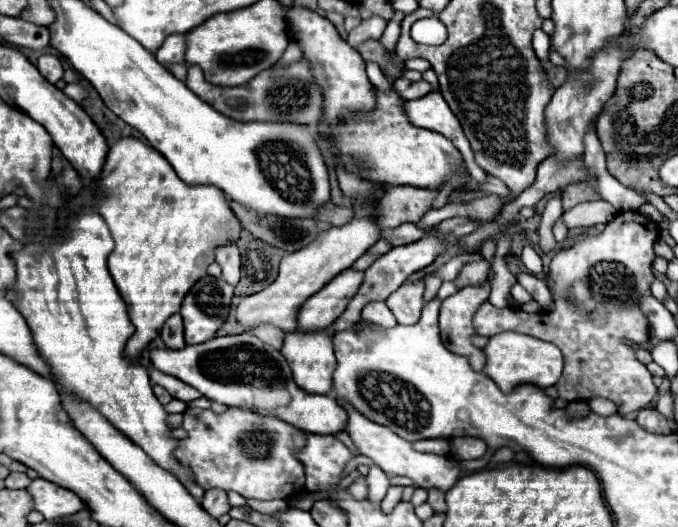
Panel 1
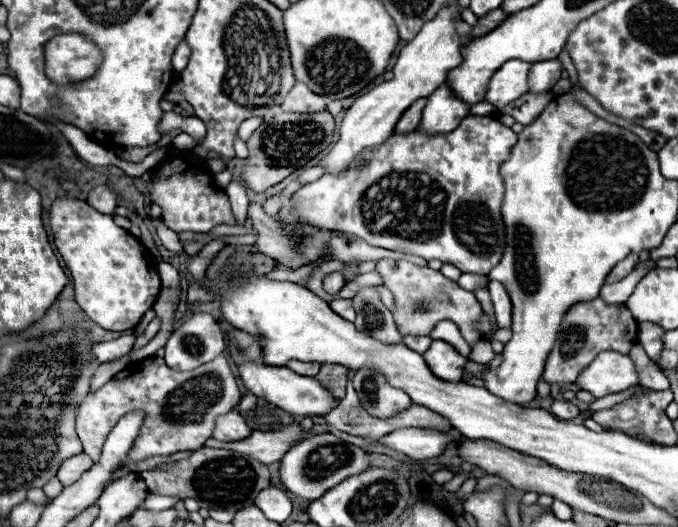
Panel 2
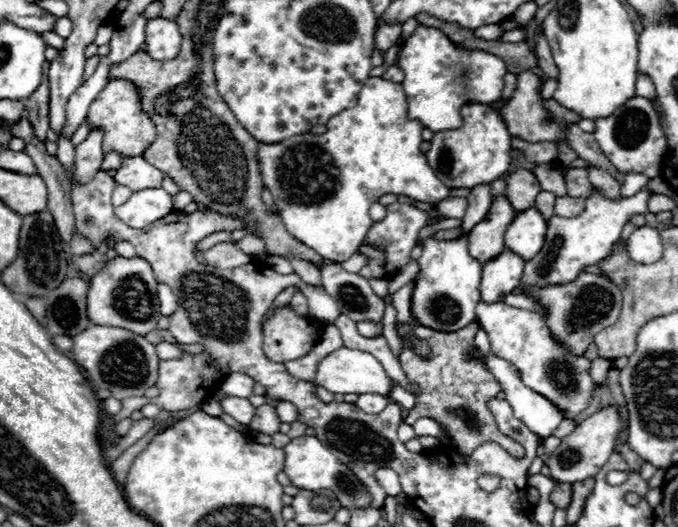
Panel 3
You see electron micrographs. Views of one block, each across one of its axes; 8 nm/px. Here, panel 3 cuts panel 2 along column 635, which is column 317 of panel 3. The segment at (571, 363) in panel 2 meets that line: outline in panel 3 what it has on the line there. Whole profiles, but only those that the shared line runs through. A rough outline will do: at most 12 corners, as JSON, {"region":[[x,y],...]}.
{"region":[[290,306],[264,324],[264,354],[274,362],[306,356],[322,324]]}

